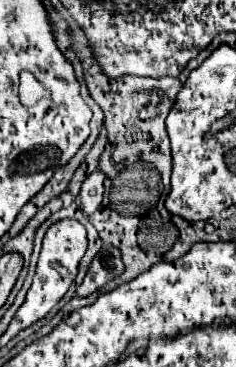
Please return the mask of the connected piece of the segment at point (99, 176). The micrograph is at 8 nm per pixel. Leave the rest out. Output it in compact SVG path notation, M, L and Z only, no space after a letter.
M94 171L84 183L82 183L82 191L80 191L80 199L82 199L82 211L86 215L92 215L104 197L104 173L102 171Z

